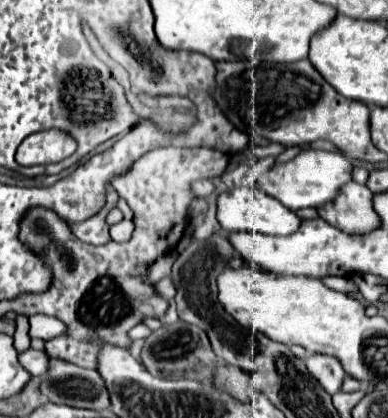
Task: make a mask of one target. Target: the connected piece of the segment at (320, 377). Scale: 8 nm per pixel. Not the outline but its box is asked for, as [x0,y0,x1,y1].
[305,353,345,393]

